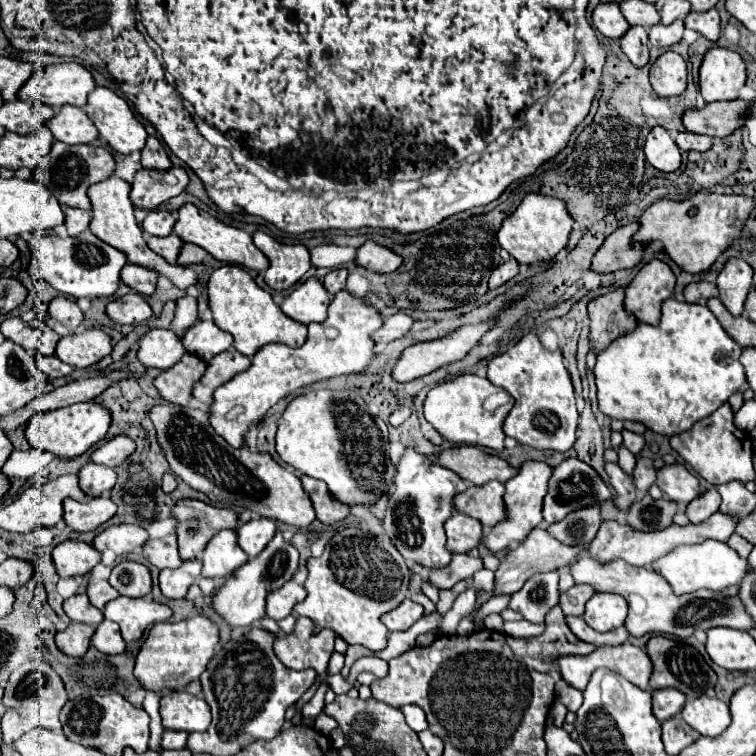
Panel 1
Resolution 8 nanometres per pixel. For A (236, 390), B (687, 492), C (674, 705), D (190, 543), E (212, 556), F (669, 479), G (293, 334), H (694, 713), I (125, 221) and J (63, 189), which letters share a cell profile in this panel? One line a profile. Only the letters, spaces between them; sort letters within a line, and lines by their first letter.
A
B F
C
D
E
G
H
I
J

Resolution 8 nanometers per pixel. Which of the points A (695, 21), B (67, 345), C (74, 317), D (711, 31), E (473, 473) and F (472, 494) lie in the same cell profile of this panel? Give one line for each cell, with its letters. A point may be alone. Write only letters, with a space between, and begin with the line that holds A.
A D
B
C
E
F

